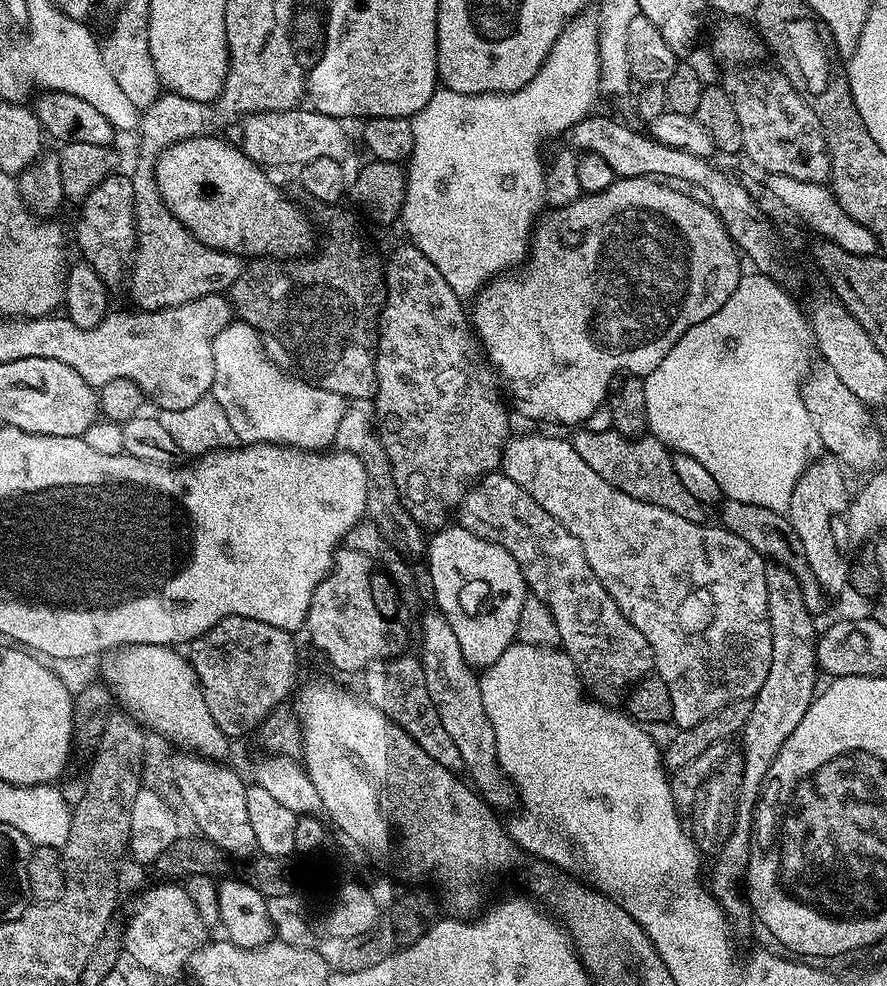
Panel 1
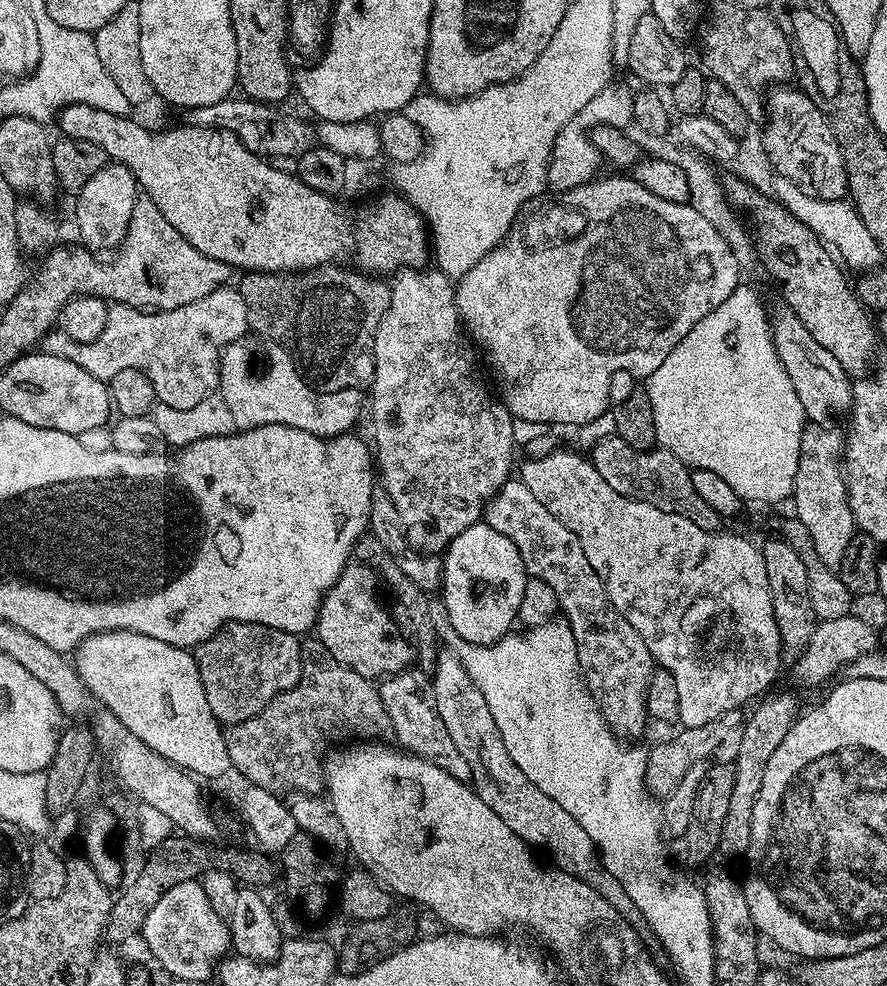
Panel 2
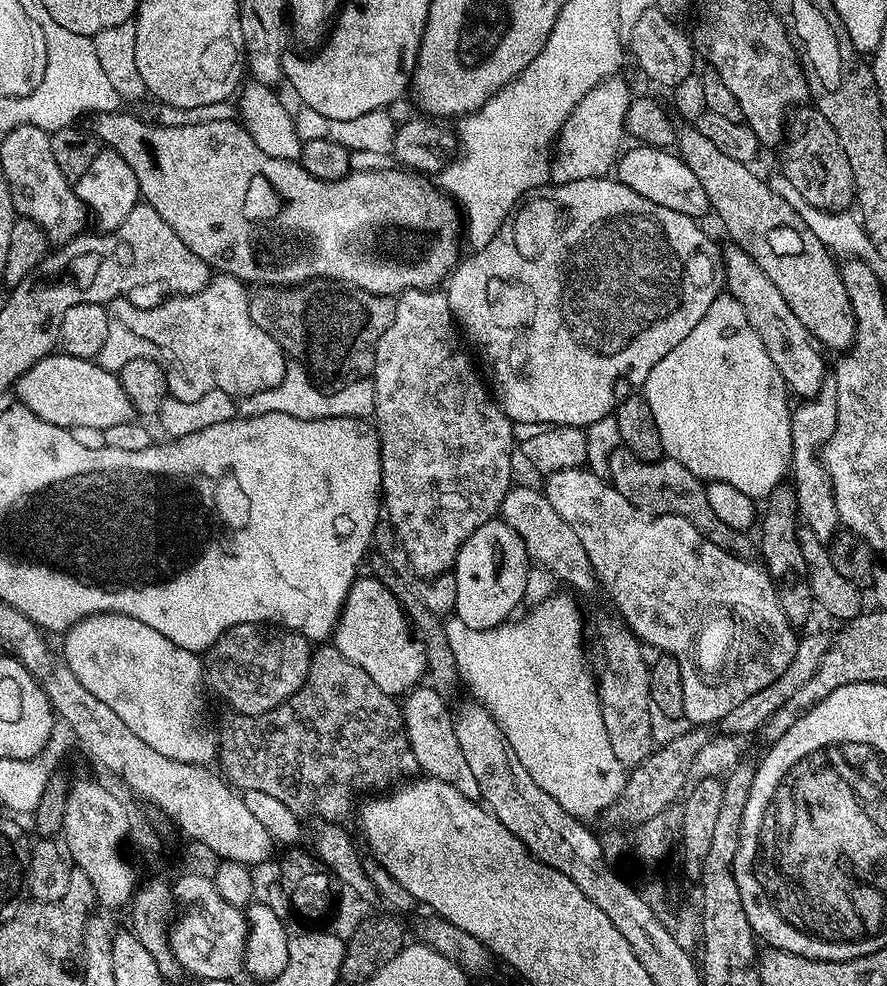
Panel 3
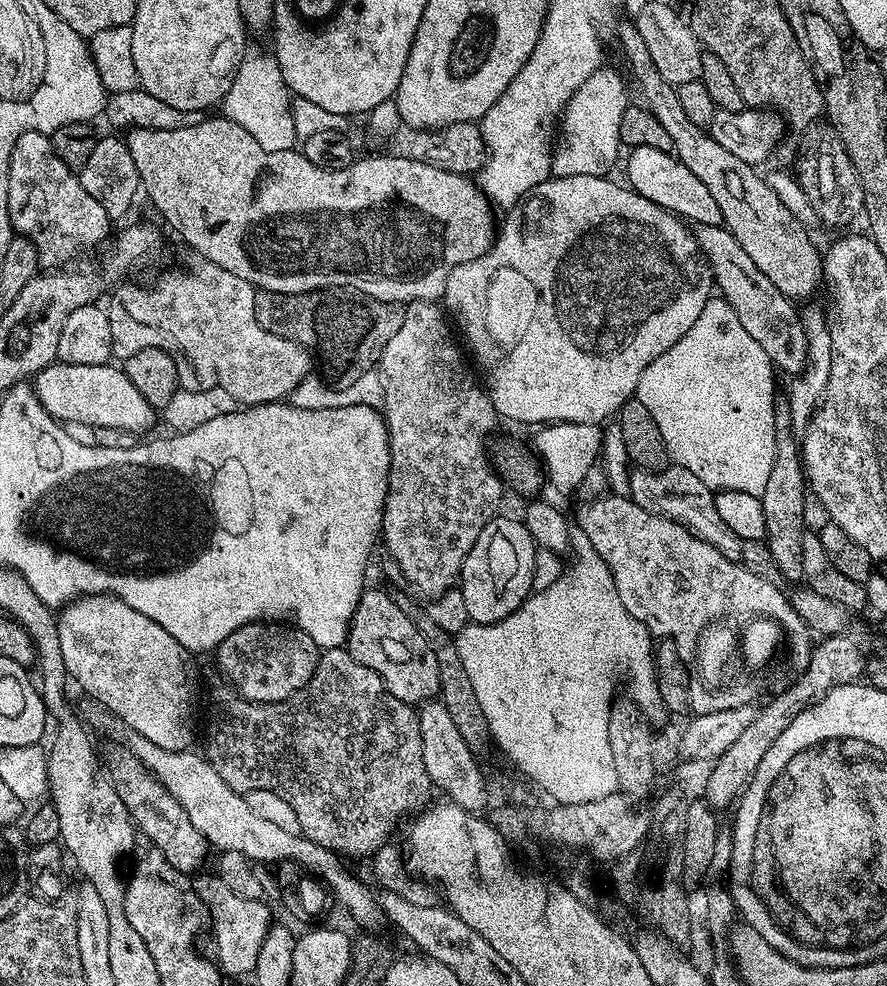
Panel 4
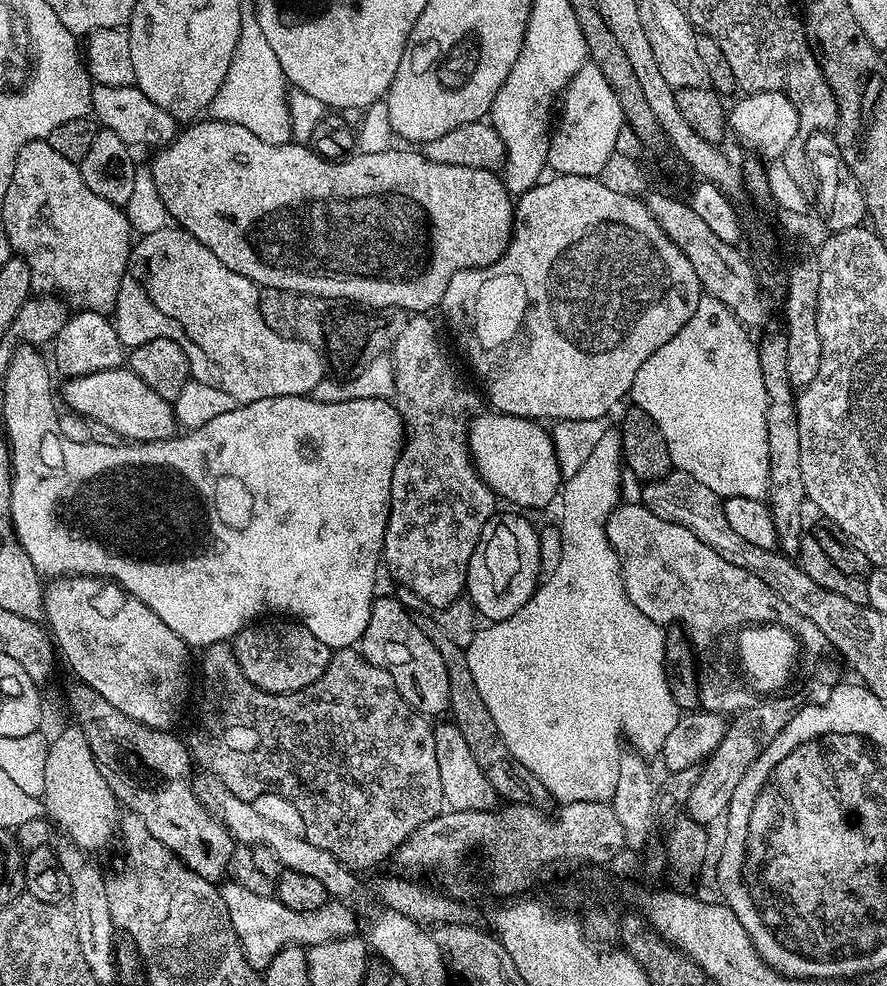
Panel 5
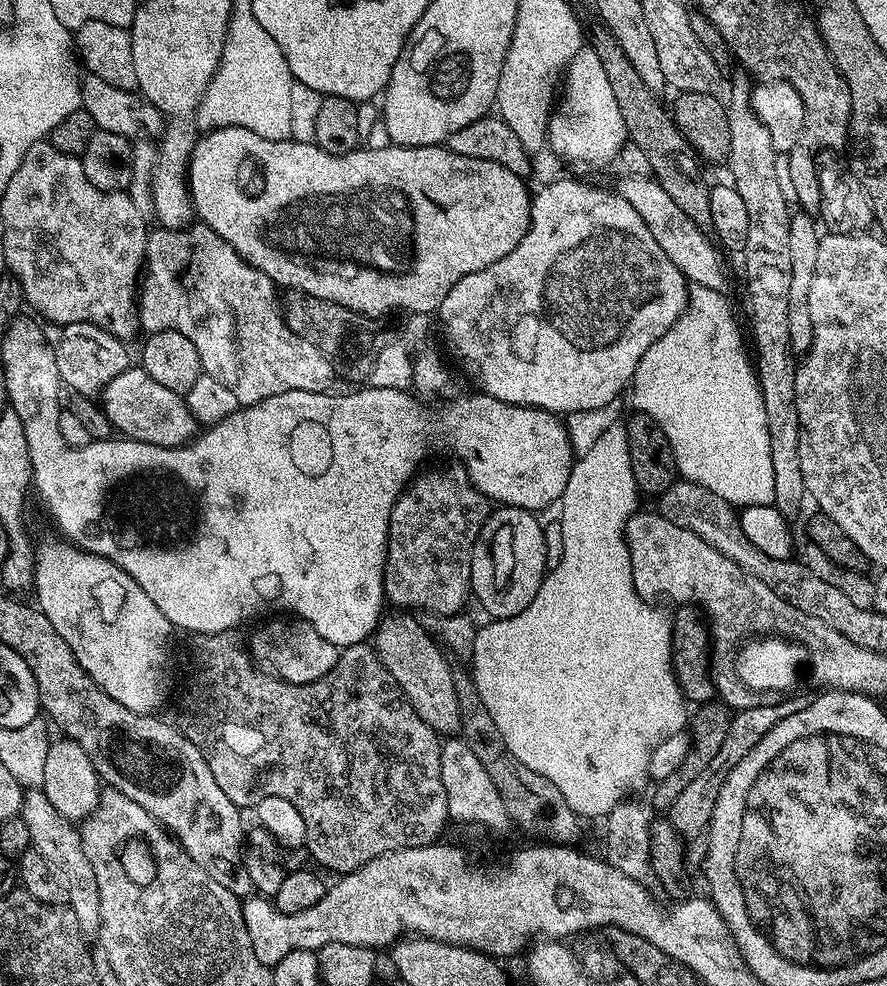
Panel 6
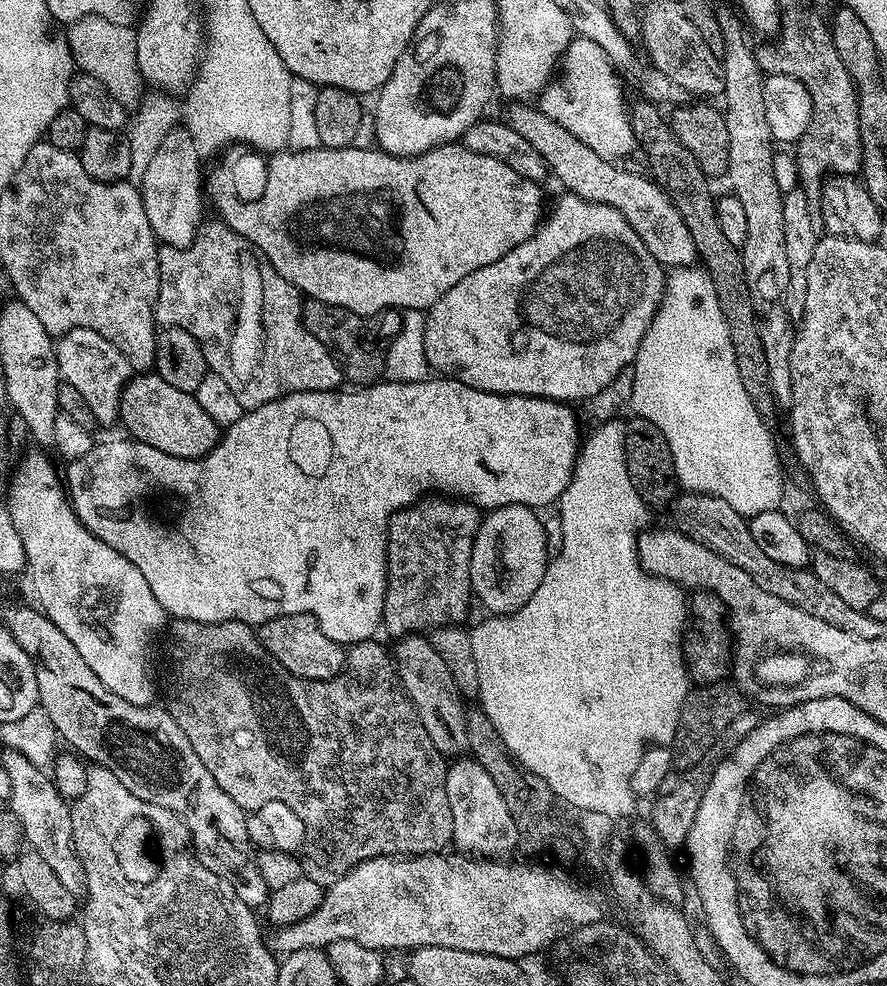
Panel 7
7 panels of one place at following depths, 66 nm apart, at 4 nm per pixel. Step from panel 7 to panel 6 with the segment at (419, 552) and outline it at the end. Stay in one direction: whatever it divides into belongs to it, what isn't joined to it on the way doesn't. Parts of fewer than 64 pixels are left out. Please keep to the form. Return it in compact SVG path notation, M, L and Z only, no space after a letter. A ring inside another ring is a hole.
M453 466L453 468L440 468L437 472L428 472L417 475L409 483L408 487L401 492L396 499L395 506L388 515L388 553L384 555L384 598L389 605L400 610L416 610L412 608L425 608L425 613L436 613L439 616L448 616L459 613L464 607L463 604L470 600L470 585L472 582L472 545L476 543L478 534L482 526L487 522L490 515L490 501L481 494L470 482L470 478L463 468Z

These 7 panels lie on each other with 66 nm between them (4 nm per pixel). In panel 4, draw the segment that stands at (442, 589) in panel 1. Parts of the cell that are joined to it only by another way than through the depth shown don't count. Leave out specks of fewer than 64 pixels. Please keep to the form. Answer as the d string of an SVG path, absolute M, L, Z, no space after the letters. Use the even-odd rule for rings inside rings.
M497 514L478 534L478 542L466 554L458 587L466 598L466 614L473 624L493 624L518 610L533 591L532 575L537 543L519 519L507 520Z

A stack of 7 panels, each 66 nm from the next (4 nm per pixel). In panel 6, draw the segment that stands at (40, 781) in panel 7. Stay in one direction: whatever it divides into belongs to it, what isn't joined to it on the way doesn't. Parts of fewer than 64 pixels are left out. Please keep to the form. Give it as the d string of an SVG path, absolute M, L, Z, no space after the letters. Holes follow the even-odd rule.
M43 790L25 791L22 817L30 832L31 847L42 854L42 858L46 858L46 866L50 866L50 870L54 870L54 874L62 882L68 895L67 907L78 918L78 926L84 931L85 937L95 937L100 931L98 878L94 878L94 866L90 866L90 858L86 850L82 850L79 827L50 804Z

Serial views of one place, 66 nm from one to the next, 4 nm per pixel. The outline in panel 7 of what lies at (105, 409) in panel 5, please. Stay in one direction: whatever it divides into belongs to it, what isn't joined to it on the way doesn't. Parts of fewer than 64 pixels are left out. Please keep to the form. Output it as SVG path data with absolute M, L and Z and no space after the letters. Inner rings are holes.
M136 374L129 380L120 395L120 419L124 424L125 433L130 434L131 439L141 440L146 446L154 446L166 454L174 454L174 458L183 460L196 460L199 456L205 456L212 451L212 447L220 441L222 435L221 425L210 418L202 406L198 406L195 395L186 390L174 390L170 382L155 374Z

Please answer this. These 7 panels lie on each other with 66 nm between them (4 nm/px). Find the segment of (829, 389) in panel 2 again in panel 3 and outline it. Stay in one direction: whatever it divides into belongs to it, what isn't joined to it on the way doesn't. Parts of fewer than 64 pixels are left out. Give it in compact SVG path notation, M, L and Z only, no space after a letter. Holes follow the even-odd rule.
M728 246L722 256L722 280L728 283L727 295L733 296L746 310L746 318L750 326L762 338L762 346L766 346L766 354L770 354L770 362L778 366L778 374L782 374L785 384L788 385L789 393L800 395L800 398L815 398L820 393L820 389L826 383L824 377L824 355L825 349L798 322L794 310L786 306L786 298L782 298L782 293L762 270L746 254L746 250L735 246Z

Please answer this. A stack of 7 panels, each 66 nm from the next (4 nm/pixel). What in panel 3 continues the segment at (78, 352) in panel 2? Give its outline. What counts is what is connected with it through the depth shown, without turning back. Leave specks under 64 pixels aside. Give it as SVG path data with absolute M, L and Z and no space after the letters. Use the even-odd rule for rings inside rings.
M223 274L213 275L206 287L189 296L174 296L153 308L139 308L126 299L112 300L106 305L108 329L98 363L107 372L119 373L125 359L150 358L159 360L168 373L168 395L178 402L198 402L209 387L220 388L234 398L253 396L262 390L270 390L282 382L290 360L282 346L262 330L254 326L250 318L248 298L250 292L245 281Z

